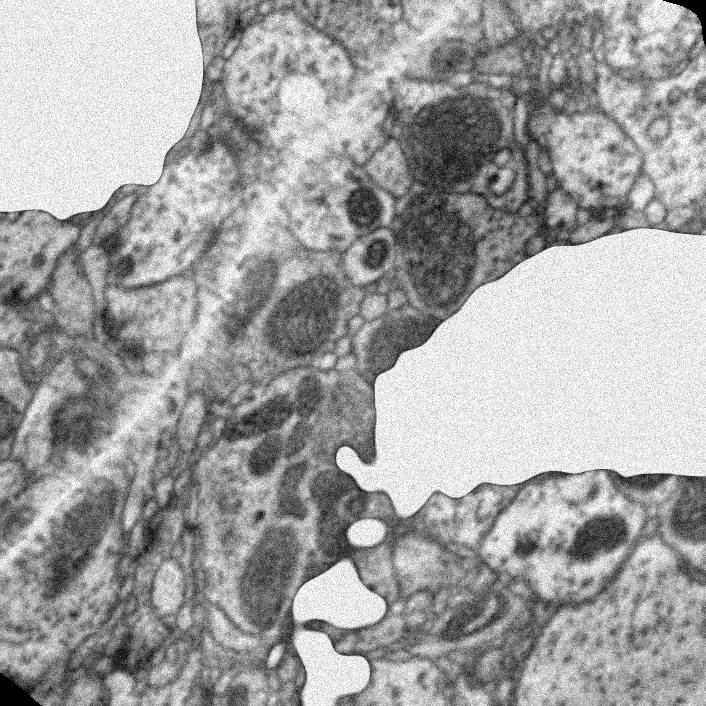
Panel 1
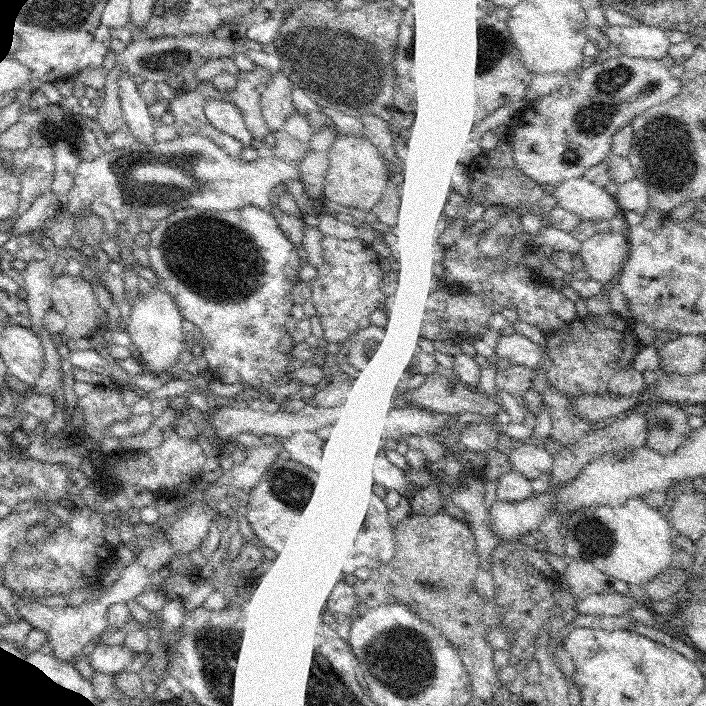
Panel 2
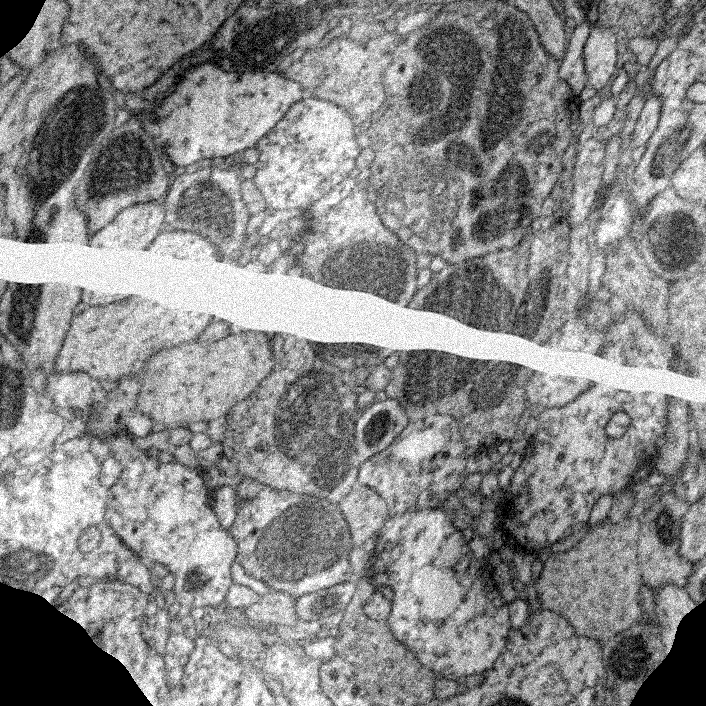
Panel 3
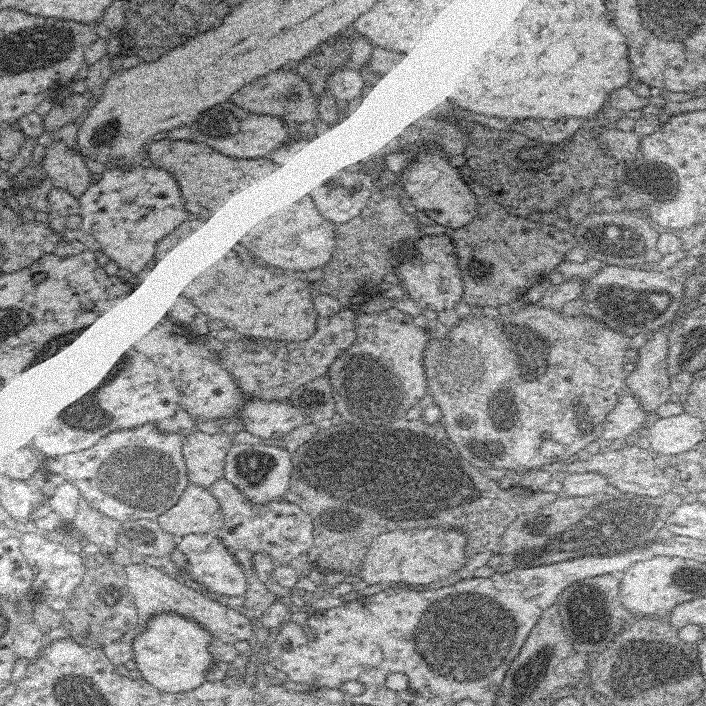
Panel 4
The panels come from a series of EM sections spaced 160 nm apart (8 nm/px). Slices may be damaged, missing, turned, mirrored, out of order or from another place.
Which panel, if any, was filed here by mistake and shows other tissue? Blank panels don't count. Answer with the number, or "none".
2

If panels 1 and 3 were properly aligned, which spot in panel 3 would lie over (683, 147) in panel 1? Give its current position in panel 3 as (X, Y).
(67, 518)

